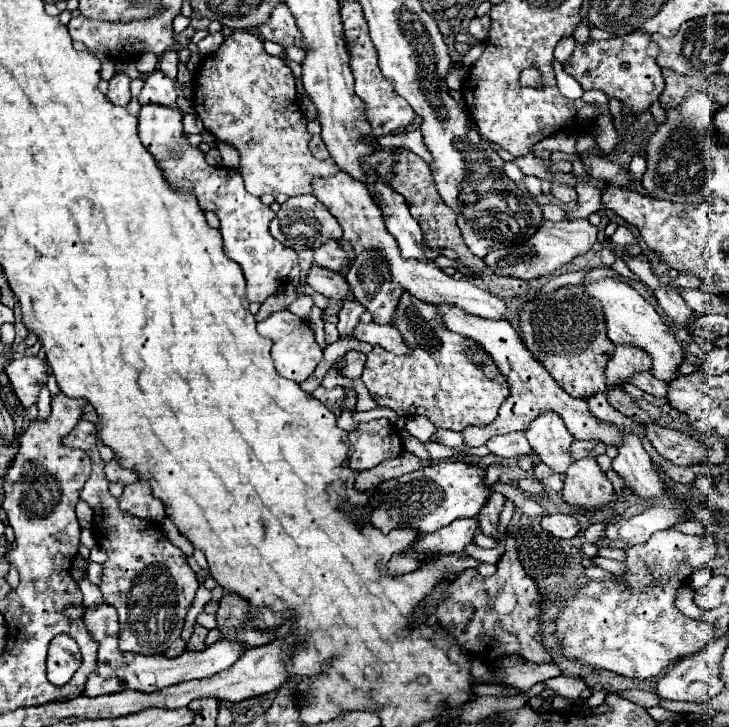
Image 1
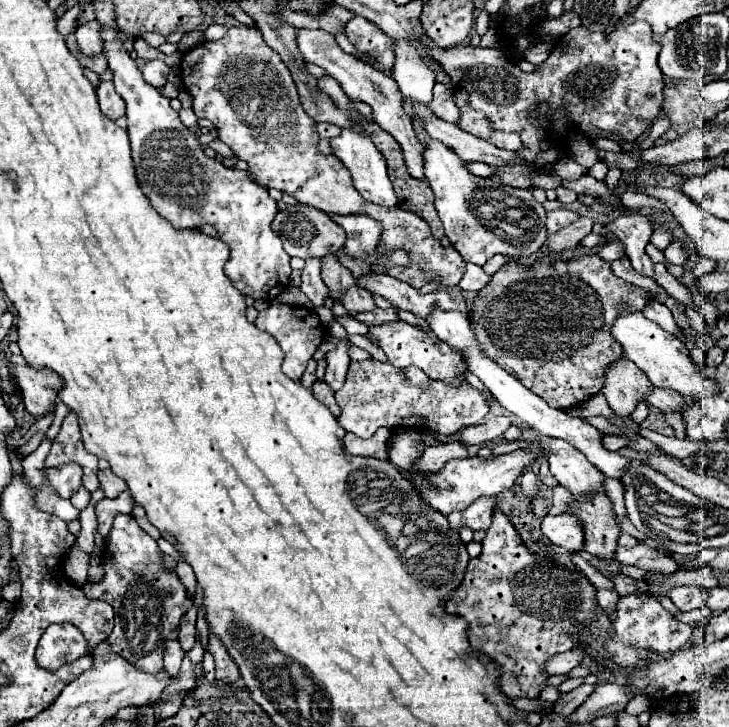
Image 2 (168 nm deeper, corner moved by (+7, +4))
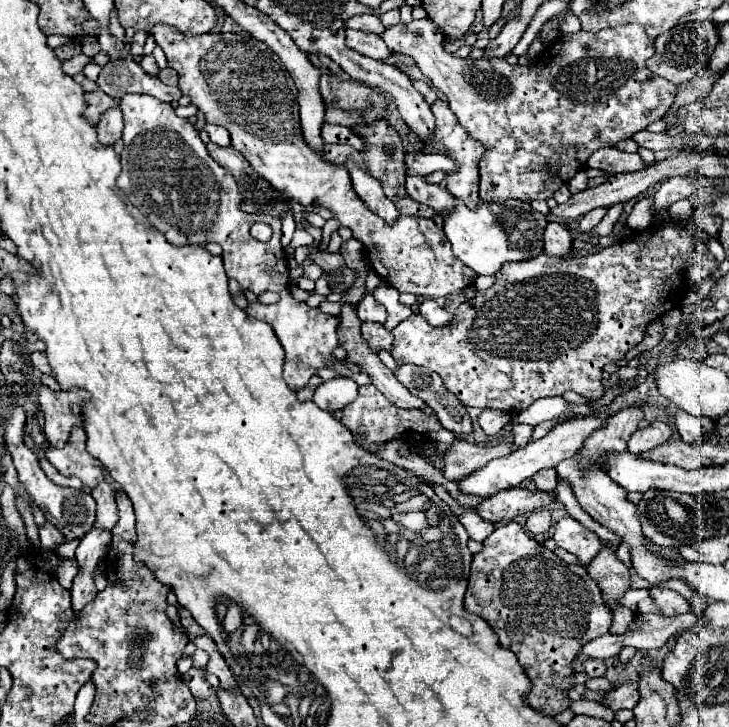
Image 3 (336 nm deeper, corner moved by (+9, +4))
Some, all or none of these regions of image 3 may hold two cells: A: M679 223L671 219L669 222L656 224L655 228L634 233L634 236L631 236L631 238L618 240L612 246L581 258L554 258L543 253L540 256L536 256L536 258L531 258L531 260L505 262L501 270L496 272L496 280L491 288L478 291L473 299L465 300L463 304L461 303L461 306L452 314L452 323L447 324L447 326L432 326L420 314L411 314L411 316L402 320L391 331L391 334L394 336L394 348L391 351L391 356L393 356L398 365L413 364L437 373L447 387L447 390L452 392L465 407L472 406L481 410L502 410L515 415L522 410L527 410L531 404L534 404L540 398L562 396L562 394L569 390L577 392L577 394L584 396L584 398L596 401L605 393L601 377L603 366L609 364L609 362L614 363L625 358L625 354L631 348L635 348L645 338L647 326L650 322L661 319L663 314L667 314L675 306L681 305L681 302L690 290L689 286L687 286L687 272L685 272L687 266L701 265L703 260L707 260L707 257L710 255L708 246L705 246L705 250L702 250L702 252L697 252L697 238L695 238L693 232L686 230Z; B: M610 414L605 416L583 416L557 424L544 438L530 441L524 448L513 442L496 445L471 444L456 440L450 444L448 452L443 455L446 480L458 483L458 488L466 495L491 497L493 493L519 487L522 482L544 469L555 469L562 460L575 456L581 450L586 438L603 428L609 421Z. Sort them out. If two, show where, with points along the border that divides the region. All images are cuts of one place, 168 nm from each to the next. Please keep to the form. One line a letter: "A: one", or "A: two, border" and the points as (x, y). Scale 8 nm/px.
A: one
B: two, border (520, 448), (507, 455), (491, 459), (475, 471), (463, 476), (457, 482)

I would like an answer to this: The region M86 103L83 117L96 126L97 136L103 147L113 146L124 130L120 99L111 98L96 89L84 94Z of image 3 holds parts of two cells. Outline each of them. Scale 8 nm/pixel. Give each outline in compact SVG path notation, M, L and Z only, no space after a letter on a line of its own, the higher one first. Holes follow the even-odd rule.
M99 89L85 93L84 100L86 107L83 117L96 127L98 126L98 121L100 121L102 113L105 113L109 108L116 108L121 105L120 99L111 98Z
M121 107L109 108L102 113L98 121L97 136L103 147L113 146L120 138L124 130L124 120Z

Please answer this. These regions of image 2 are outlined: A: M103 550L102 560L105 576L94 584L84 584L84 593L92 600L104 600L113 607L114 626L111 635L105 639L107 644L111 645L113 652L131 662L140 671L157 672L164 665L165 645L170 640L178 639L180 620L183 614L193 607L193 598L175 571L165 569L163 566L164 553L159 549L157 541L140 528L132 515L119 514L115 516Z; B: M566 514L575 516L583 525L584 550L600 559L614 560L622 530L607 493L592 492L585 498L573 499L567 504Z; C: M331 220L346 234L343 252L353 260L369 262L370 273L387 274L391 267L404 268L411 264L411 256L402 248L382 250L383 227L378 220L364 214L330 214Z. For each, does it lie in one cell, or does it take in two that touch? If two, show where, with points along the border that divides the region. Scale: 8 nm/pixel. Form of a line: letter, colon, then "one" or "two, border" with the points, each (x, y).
A: one
B: one
C: one

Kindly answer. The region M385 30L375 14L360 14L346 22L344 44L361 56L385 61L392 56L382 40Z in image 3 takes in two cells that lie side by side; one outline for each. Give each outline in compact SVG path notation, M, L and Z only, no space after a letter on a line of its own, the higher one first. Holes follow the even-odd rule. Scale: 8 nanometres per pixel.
M360 14L346 22L346 29L355 29L366 33L373 33L382 37L386 28L375 14Z
M346 29L344 44L354 52L370 59L385 61L392 56L382 37L355 29Z

